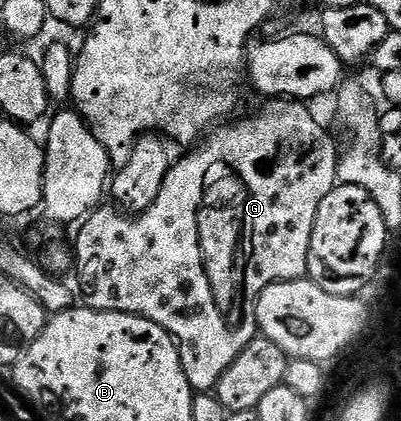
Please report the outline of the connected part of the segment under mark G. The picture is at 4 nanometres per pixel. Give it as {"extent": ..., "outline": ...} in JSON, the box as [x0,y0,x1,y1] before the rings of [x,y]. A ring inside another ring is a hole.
{"extent":[72,99,340,393],"outline":[[[271,99],[265,104],[267,107],[263,111],[258,111],[255,115],[250,115],[247,119],[235,118],[233,121],[223,122],[221,125],[215,126],[213,130],[205,136],[204,141],[199,142],[193,149],[187,150],[183,154],[180,162],[171,169],[168,177],[164,177],[164,185],[160,185],[160,197],[156,197],[156,201],[152,201],[152,205],[147,211],[138,214],[123,213],[121,210],[115,209],[113,206],[107,205],[99,206],[97,209],[91,211],[86,215],[84,222],[78,228],[78,240],[74,243],[72,248],[73,258],[76,260],[76,269],[78,265],[78,283],[80,288],[80,299],[83,304],[97,311],[119,311],[120,313],[128,313],[129,315],[139,315],[153,323],[159,323],[166,332],[173,337],[174,342],[178,345],[178,352],[180,353],[180,361],[184,369],[184,377],[188,377],[190,388],[195,393],[210,393],[215,390],[220,381],[220,377],[224,377],[224,373],[228,370],[228,365],[232,365],[232,361],[236,361],[236,357],[240,357],[240,353],[244,353],[244,349],[248,349],[248,345],[256,338],[259,338],[260,332],[258,330],[258,318],[256,317],[256,309],[258,308],[258,298],[260,293],[264,293],[264,289],[268,289],[268,285],[273,283],[282,283],[285,279],[300,279],[306,275],[306,266],[308,265],[308,249],[312,241],[312,225],[316,221],[316,213],[320,209],[320,201],[324,201],[324,197],[328,197],[328,193],[332,193],[334,187],[339,186],[338,181],[338,156],[340,154],[339,144],[334,144],[334,139],[328,132],[322,128],[322,123],[309,111],[305,102],[296,99]]]}

